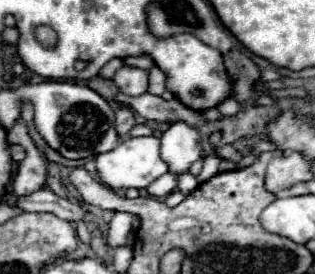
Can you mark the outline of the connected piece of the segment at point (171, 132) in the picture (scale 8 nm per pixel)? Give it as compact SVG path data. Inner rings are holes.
M184 121L170 123L170 127L162 133L160 153L162 159L168 163L170 171L178 175L178 189L184 195L190 195L198 187L198 181L188 173L188 167L190 163L202 157L202 143L198 129Z

